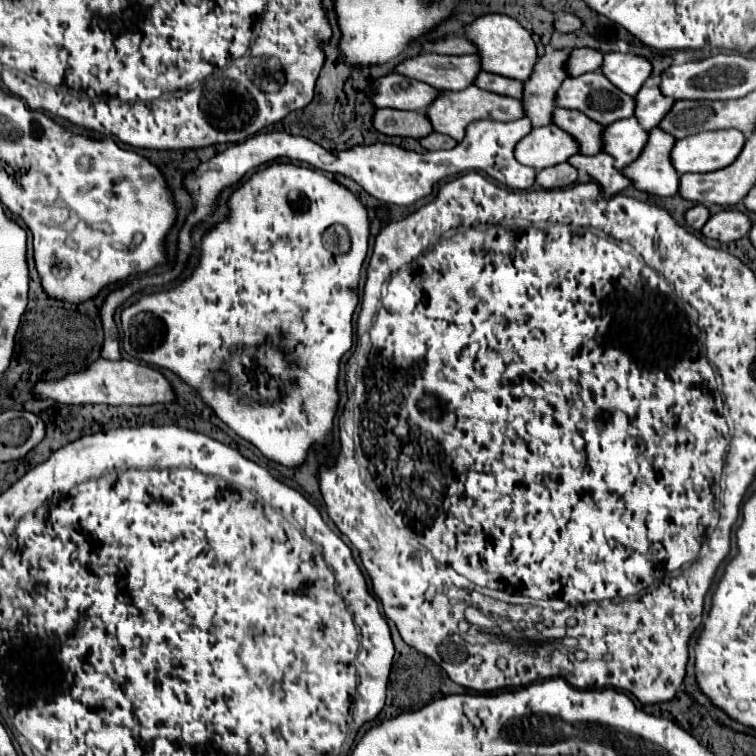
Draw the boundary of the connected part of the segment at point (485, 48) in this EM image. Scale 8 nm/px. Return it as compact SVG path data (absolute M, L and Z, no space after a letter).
M497 13L477 17L471 23L471 27L467 29L465 37L479 47L483 71L519 79L519 81L525 81L525 79L529 79L529 75L533 75L533 67L539 59L537 47L533 43L533 37L529 35L529 31L523 29L515 19L511 19L507 15L497 15Z

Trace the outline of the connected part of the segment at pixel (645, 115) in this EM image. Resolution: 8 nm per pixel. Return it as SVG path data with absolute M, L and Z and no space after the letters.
M657 85L641 87L641 91L635 95L635 101L635 117L647 131L657 127L657 123L661 123L661 119L665 117L665 111L669 111L669 107L673 107L675 103L675 99L667 99L667 95L661 95L661 89Z

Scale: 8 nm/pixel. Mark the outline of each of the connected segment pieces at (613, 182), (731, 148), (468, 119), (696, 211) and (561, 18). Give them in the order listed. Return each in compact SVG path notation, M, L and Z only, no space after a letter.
M573 155L569 163L579 171L585 171L593 181L597 181L605 195L615 195L629 187L629 179L625 179L625 175L617 167L613 167L611 155Z
M703 131L689 139L679 139L671 159L679 173L709 173L727 167L737 159L745 135L741 131Z
M471 85L463 91L443 91L441 97L437 97L435 103L427 109L427 115L429 115L433 129L437 133L443 133L443 135L453 137L455 141L461 141L465 137L467 125L471 125L473 121L481 121L481 119L515 121L515 119L525 117L525 105L519 99L497 95L497 93L491 93L491 91L485 91L485 89Z
M695 205L685 213L687 225L691 225L693 229L701 229L709 221L709 217L711 217L711 213L709 213L709 209L705 205Z
M561 13L557 15L557 21L555 21L555 29L557 31L563 31L563 33L571 33L571 31L577 31L583 27L583 21L577 17L577 15L571 15L571 13Z

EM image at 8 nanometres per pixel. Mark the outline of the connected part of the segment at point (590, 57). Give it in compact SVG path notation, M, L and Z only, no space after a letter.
M573 49L571 57L567 61L567 73L571 77L579 77L589 71L599 71L603 63L603 53L595 49Z

